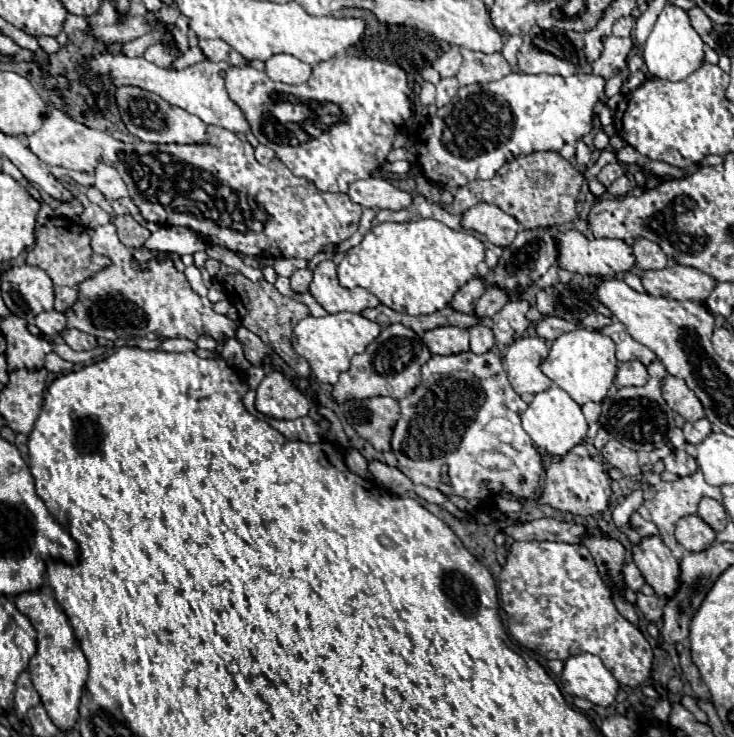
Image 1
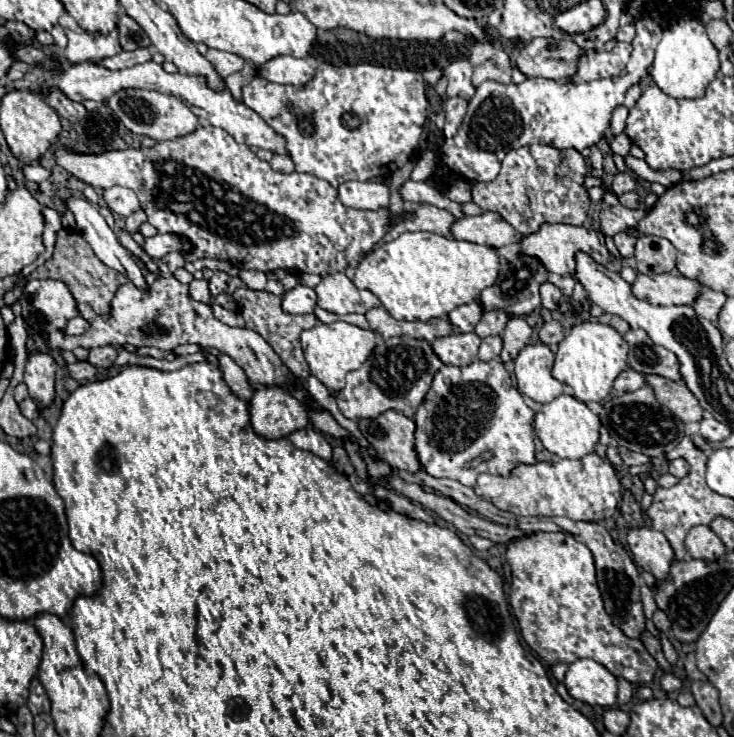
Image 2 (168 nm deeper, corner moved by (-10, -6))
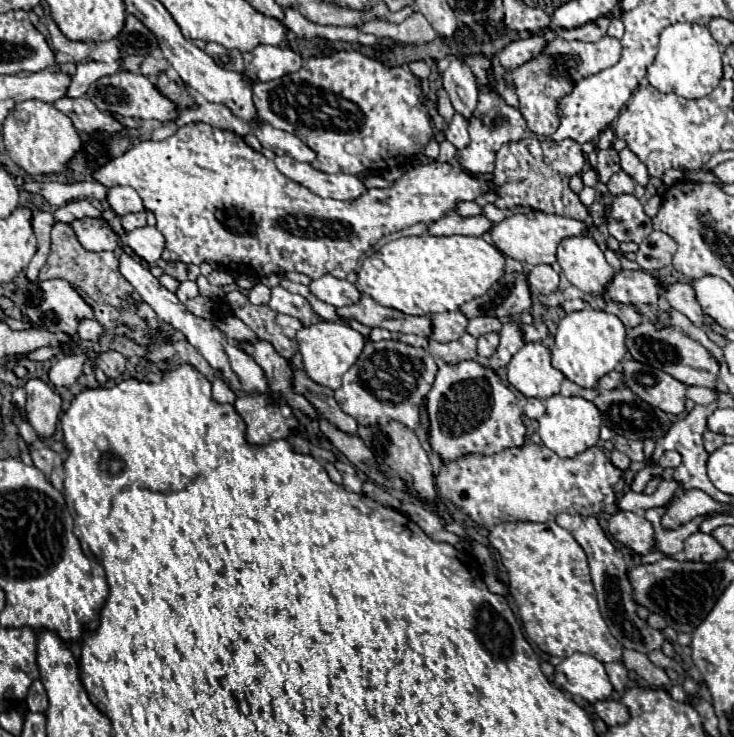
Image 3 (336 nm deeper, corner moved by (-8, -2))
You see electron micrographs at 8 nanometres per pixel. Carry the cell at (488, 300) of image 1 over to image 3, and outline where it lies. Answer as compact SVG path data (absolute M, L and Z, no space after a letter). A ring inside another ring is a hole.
M477 316L477 318L469 320L467 332L469 332L471 336L479 338L479 336L483 336L483 334L487 334L487 332L499 332L501 326L503 326L503 324L501 324L499 318L495 318L495 316Z

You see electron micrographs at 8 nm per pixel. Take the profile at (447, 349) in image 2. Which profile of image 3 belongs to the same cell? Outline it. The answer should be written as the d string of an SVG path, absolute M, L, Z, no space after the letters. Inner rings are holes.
M463 334L459 340L453 342L435 342L429 340L429 352L433 358L441 358L443 362L457 364L463 360L477 360L477 338L471 334Z

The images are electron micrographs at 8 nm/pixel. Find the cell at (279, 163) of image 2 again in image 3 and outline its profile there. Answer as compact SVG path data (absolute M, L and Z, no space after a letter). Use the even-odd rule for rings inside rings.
M277 156L275 164L281 174L307 186L321 198L355 200L367 192L363 180L353 174L321 174L319 170L313 170L309 164L301 164L289 156Z

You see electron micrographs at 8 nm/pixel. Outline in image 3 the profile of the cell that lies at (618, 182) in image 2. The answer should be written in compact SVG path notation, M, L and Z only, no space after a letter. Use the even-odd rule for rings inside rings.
M623 170L613 174L611 180L607 182L607 188L613 196L619 196L619 194L627 194L627 192L633 192L635 190L635 182L631 176L627 176Z

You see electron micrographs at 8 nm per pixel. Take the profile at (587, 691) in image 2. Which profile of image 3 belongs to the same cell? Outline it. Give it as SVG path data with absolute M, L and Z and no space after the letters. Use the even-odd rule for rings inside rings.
M573 654L555 668L555 684L573 696L581 696L591 704L607 700L613 686L603 664L589 654Z

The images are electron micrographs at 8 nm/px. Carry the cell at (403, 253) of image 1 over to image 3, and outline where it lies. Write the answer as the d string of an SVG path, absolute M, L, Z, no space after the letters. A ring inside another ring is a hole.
M405 236L399 240L393 240L381 250L377 250L373 256L367 256L359 270L357 284L361 286L363 294L369 294L373 300L377 300L381 306L395 308L403 314L421 316L421 314L437 314L447 310L459 310L465 302L485 294L497 278L501 278L505 266L505 256L487 244L483 238L469 238L469 236Z

